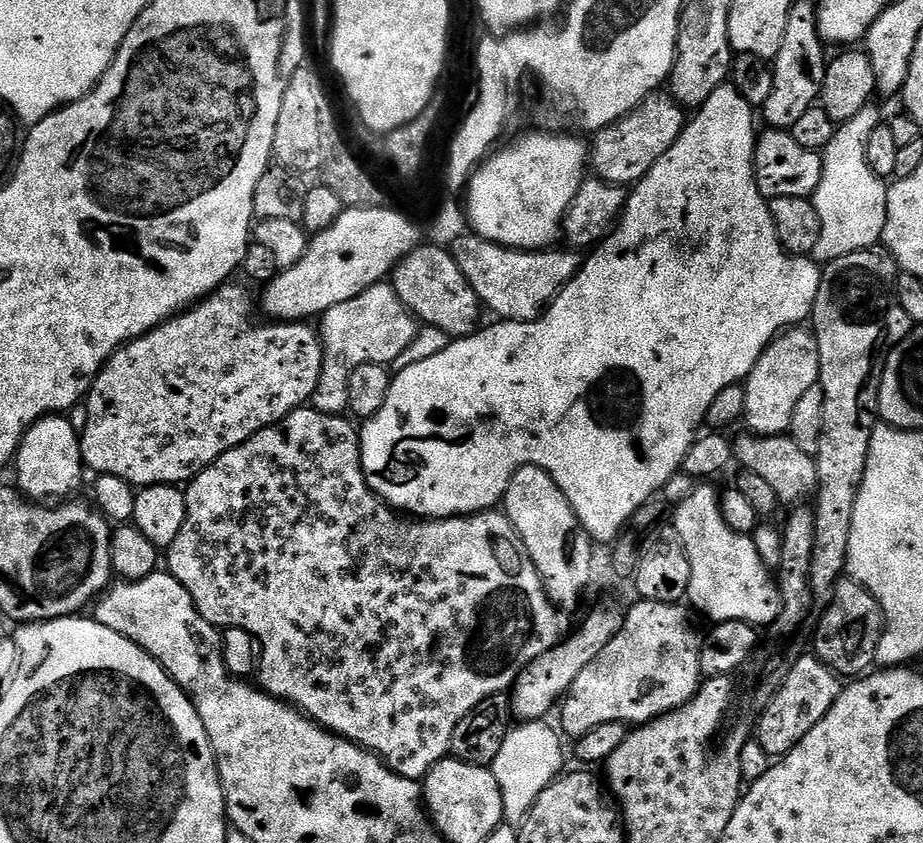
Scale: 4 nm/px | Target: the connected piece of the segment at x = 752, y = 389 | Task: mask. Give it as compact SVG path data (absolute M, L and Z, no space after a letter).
M793 326L780 333L768 349L760 356L760 361L754 366L754 370L748 379L743 381L742 387L746 394L746 406L744 407L743 423L753 435L779 436L785 435L790 426L790 418L794 418L794 406L802 399L806 390L817 387L820 383L820 367L818 366L818 342L815 335L807 327Z

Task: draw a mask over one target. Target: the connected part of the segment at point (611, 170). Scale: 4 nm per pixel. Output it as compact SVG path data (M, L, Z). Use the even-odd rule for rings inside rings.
M653 94L640 103L630 114L618 122L601 128L590 140L590 168L599 179L607 184L635 186L670 150L676 139L682 134L686 123L685 109L681 108L671 95Z

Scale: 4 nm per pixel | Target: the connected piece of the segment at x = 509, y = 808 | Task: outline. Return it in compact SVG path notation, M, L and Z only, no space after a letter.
M529 720L509 727L502 750L498 750L498 758L494 758L491 767L502 796L503 823L520 825L526 814L530 814L530 806L534 806L538 794L542 794L542 790L546 790L546 786L550 786L561 775L565 767L564 748L560 745L562 736L553 728L544 720Z

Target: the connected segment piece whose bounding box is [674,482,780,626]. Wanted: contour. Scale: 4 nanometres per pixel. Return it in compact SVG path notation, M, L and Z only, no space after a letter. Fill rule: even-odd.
M701 483L686 498L674 508L674 527L682 546L686 550L686 558L690 562L690 586L687 599L708 619L708 622L721 624L731 620L741 620L743 624L753 626L769 625L780 612L780 592L777 581L769 574L762 564L751 536L743 536L732 532L730 526L720 513L720 501L717 493L712 493L711 483Z

